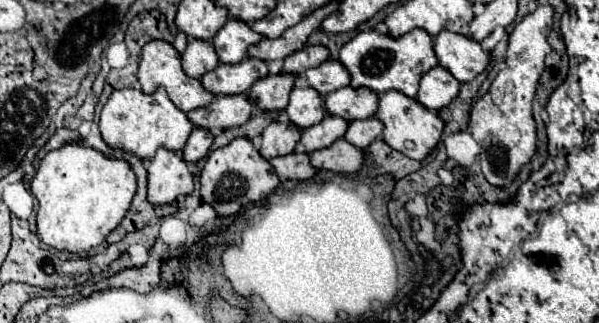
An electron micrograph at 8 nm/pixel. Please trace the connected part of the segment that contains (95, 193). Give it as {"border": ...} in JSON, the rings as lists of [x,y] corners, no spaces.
{"border":[[[68,142],[42,158],[30,188],[38,198],[40,240],[58,250],[84,252],[100,246],[126,216],[136,194],[136,174],[126,160],[112,160],[82,142]]]}

